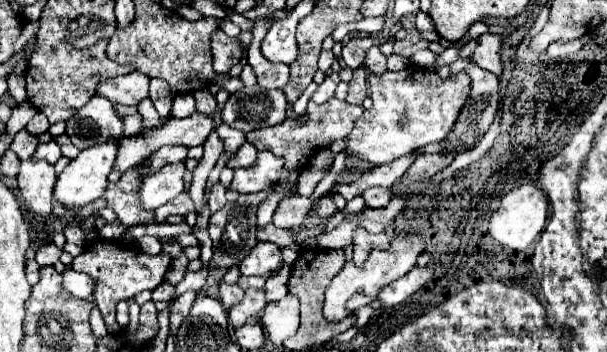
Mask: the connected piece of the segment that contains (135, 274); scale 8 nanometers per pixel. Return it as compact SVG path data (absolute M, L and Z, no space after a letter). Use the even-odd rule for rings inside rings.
M94 240L90 242L90 248L86 248L80 256L74 258L72 268L78 272L88 274L94 280L94 304L98 306L98 310L104 316L106 328L112 336L120 334L120 326L116 322L116 304L120 300L128 300L132 296L136 296L142 290L154 290L156 286L160 286L164 282L164 274L170 266L170 256L161 252L157 255L150 255L140 252L138 248L124 248L112 240Z

